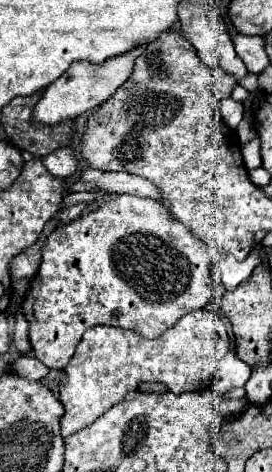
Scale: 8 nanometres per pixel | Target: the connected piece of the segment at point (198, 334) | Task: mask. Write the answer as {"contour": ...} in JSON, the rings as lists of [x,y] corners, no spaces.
{"contour":[[[207,308],[193,310],[185,316],[181,316],[171,328],[167,328],[157,338],[145,338],[133,330],[121,330],[117,326],[89,328],[81,338],[75,356],[61,372],[59,400],[65,408],[65,414],[61,418],[61,436],[67,438],[71,434],[77,434],[77,430],[83,430],[85,426],[93,424],[93,420],[97,420],[97,416],[101,416],[105,410],[109,410],[117,402],[123,402],[125,396],[133,390],[139,390],[139,384],[143,384],[143,382],[161,382],[175,394],[203,392],[203,390],[211,388],[215,382],[215,376],[217,376],[217,364],[227,352],[229,352],[227,328],[225,328],[223,320]]]}

